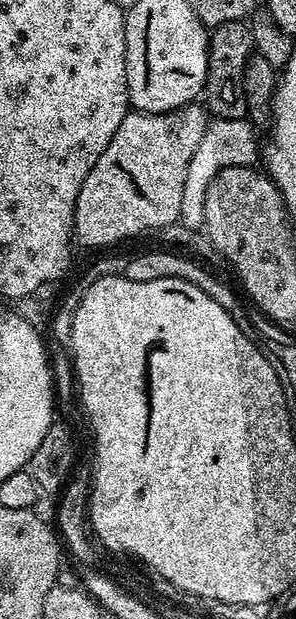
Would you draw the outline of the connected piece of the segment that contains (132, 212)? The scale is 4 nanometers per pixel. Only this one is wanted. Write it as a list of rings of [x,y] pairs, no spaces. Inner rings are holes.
[[[203,105],[183,106],[165,114],[130,112],[118,124],[114,140],[90,168],[76,201],[74,234],[84,246],[112,246],[147,230],[175,226],[182,212],[186,168],[194,160],[210,115]]]

